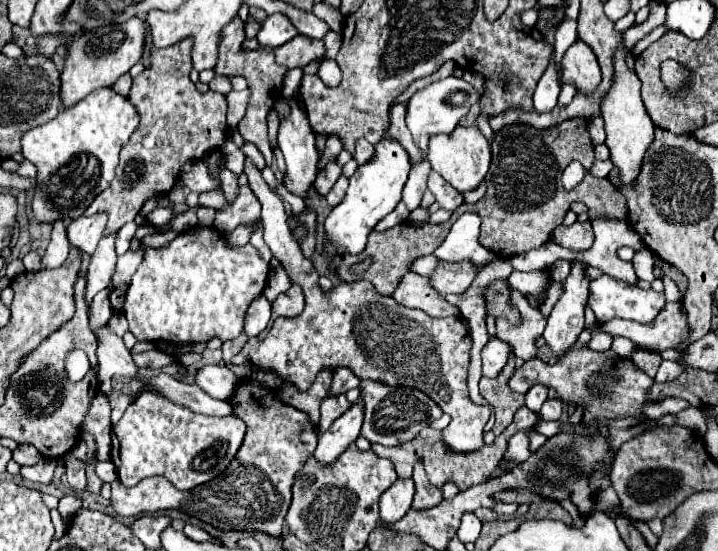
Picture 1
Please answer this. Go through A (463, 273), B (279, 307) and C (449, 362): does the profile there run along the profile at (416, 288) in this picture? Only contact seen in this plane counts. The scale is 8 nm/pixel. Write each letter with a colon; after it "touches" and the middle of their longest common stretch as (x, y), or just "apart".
A: touches (434, 288)
B: apart
C: touches (422, 310)

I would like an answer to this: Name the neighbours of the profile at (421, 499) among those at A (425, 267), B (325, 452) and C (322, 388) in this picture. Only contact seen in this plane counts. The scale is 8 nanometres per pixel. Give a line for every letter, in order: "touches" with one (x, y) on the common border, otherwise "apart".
A: apart
B: apart
C: apart

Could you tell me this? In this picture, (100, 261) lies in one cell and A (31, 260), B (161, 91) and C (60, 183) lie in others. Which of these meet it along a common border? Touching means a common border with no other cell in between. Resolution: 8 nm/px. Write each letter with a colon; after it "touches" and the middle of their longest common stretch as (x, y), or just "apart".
A: apart
B: touches (110, 232)
C: apart

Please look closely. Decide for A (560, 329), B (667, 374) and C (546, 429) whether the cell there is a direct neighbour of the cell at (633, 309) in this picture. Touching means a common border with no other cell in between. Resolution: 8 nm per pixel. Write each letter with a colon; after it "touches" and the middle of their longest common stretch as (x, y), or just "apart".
A: touches (588, 292)
B: apart
C: apart

